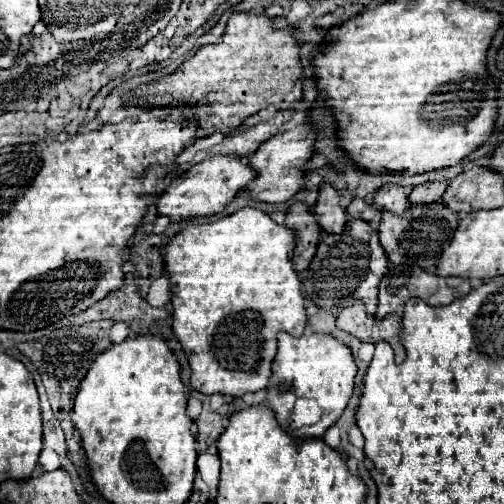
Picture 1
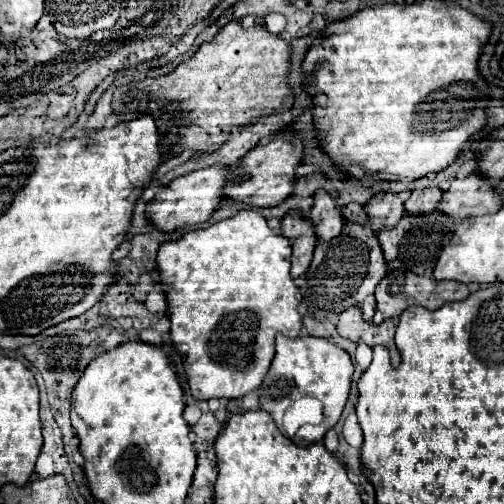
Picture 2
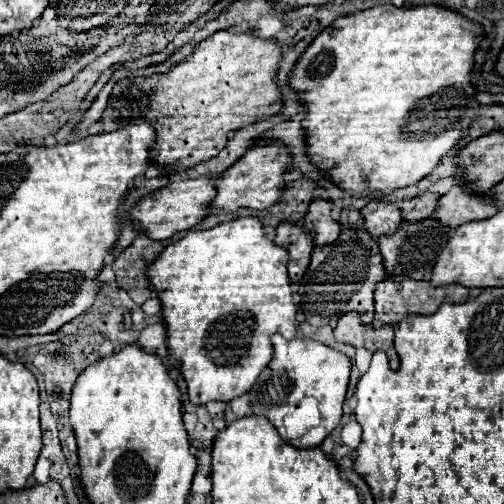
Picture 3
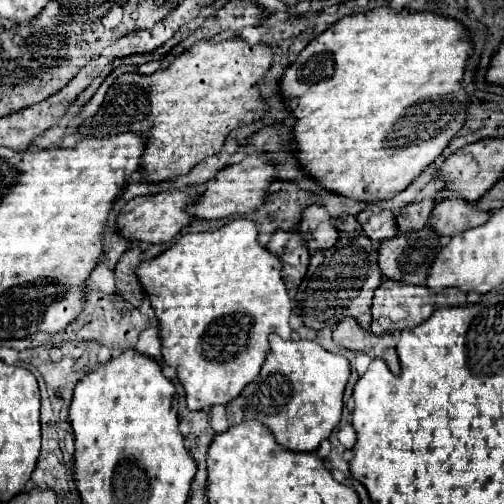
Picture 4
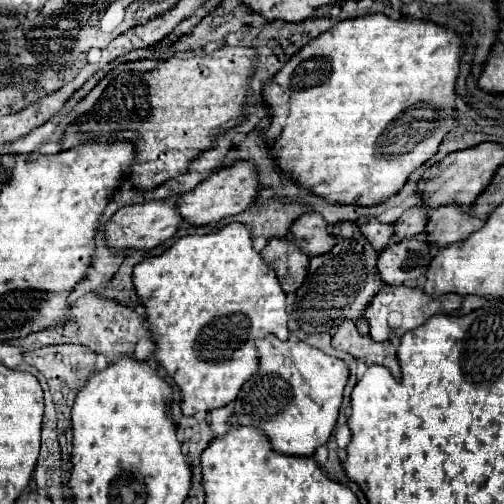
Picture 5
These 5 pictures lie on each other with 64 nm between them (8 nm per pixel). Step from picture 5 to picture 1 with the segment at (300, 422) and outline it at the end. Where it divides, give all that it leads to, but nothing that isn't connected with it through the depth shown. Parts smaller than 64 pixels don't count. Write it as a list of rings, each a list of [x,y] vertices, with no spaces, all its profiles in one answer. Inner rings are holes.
[[[286,332],[278,336],[278,354],[266,388],[266,404],[276,414],[280,426],[296,438],[322,438],[342,416],[352,390],[358,366],[348,346],[330,334],[302,334],[294,338]]]

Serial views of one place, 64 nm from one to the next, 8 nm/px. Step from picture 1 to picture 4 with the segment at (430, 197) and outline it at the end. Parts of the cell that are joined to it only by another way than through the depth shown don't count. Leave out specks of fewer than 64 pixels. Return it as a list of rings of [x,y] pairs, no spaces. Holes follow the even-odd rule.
[[[422,200],[418,204],[408,204],[400,210],[400,214],[396,216],[396,224],[400,228],[400,232],[412,232],[412,230],[420,230],[426,226],[430,212],[434,208],[434,200]]]

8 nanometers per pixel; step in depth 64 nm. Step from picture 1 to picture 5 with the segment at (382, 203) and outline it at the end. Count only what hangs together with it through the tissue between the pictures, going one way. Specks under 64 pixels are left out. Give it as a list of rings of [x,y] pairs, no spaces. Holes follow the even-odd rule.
[[[364,216],[364,218],[360,218],[356,222],[356,226],[360,228],[362,236],[372,244],[372,248],[376,252],[380,252],[382,248],[386,248],[390,244],[390,240],[392,240],[392,234],[394,234],[390,224],[382,224],[376,218],[366,218]]]

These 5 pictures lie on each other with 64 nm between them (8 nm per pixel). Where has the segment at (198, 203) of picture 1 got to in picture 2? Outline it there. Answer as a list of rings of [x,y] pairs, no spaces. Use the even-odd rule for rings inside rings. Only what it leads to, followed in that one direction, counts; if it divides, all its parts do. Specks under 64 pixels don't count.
[[[208,166],[196,172],[190,172],[186,176],[180,176],[172,180],[168,186],[164,186],[148,204],[146,204],[146,218],[160,230],[160,232],[174,232],[182,230],[186,226],[202,224],[206,222],[212,212],[220,206],[222,202],[222,188],[230,180],[234,168],[222,168],[222,166]]]

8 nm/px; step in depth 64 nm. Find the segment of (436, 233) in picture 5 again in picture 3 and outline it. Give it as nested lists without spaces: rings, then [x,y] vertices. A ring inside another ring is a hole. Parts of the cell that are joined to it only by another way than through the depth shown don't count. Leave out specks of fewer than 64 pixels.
[[[454,184],[452,190],[438,200],[432,218],[440,220],[440,224],[444,224],[446,228],[458,228],[458,224],[486,220],[496,212],[498,208],[488,200],[488,196],[472,194],[468,188]]]

